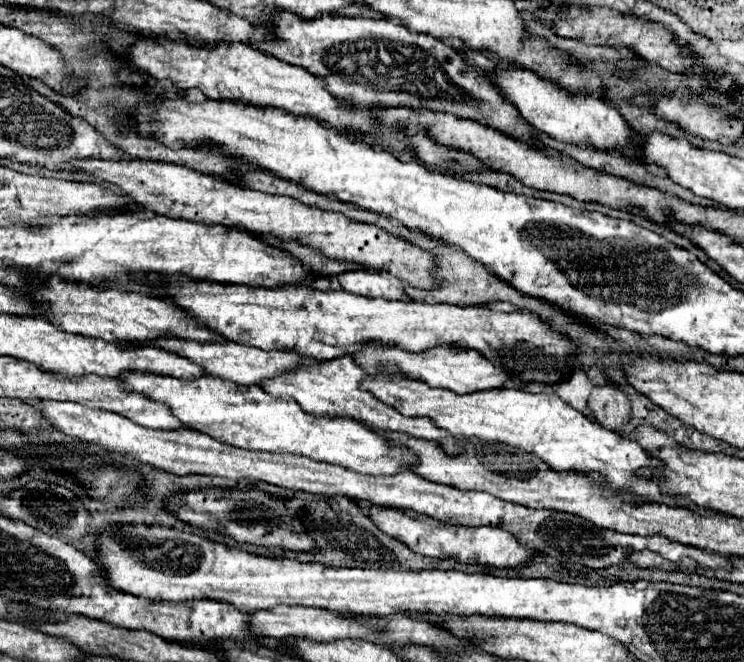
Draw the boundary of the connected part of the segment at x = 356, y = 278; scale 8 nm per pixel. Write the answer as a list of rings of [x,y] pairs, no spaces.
[[[353,269],[353,271],[345,271],[337,275],[339,285],[343,291],[347,293],[355,293],[355,295],[363,295],[363,297],[381,297],[381,299],[407,299],[403,289],[383,277],[381,273],[375,273],[371,269]]]

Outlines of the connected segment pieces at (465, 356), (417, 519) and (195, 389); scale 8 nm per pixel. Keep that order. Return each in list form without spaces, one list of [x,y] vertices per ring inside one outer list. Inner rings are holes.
[[[367,343],[363,345],[361,351],[353,353],[357,365],[361,365],[361,369],[365,369],[365,373],[375,375],[377,367],[379,369],[389,369],[389,367],[397,367],[397,371],[401,375],[413,377],[413,379],[421,379],[433,387],[445,387],[451,389],[455,393],[473,393],[473,391],[487,391],[487,389],[503,389],[505,383],[511,379],[511,375],[503,369],[493,365],[489,359],[481,357],[481,353],[477,351],[467,351],[461,347],[435,347],[429,349],[425,353],[409,353],[397,347],[385,349],[377,343]]]
[[[369,505],[367,507],[367,517],[389,537],[405,543],[409,549],[415,553],[427,555],[427,557],[437,557],[437,559],[455,559],[461,563],[479,563],[479,565],[491,565],[497,569],[503,567],[517,567],[519,563],[525,563],[529,559],[529,553],[517,543],[517,539],[497,527],[483,525],[483,527],[463,527],[463,525],[453,525],[445,521],[437,521],[427,515],[419,515],[415,511],[403,511],[403,509],[393,509],[393,507],[377,507]]]
[[[121,373],[117,379],[121,379],[127,393],[141,393],[149,397],[151,401],[165,403],[169,409],[173,409],[173,415],[189,429],[195,429],[221,443],[229,443],[241,449],[305,455],[315,461],[337,463],[345,469],[351,469],[355,473],[365,473],[365,475],[393,475],[393,473],[407,471],[409,465],[415,463],[415,457],[409,451],[391,447],[385,437],[373,433],[363,423],[349,417],[327,417],[327,415],[315,417],[311,413],[305,413],[301,405],[297,405],[297,401],[293,401],[291,397],[271,397],[259,385],[237,385],[237,383],[221,381],[215,377],[197,377],[193,381],[177,381],[175,377],[165,377],[155,373]]]

